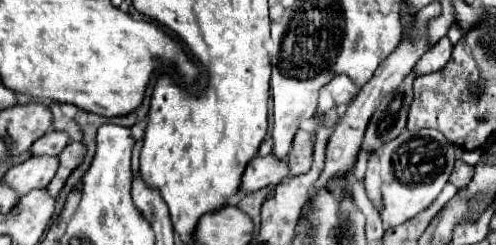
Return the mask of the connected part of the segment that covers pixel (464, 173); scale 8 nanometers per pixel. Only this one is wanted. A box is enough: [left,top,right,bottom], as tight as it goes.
[449,160,473,188]

